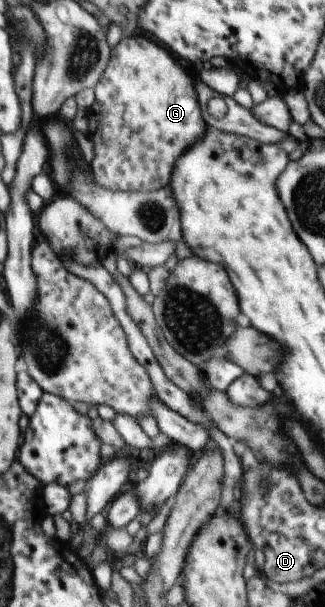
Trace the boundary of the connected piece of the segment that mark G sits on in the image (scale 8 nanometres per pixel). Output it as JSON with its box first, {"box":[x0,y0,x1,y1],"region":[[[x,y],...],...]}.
{"box":[87,31,204,192],"region":[[[137,31],[122,38],[113,49],[109,65],[97,87],[95,105],[87,112],[89,116],[87,136],[94,143],[92,170],[97,182],[110,190],[135,192],[163,189],[168,186],[176,164],[175,158],[199,138],[204,139],[203,120],[189,76],[175,62],[175,58],[147,40],[145,34]]]}

